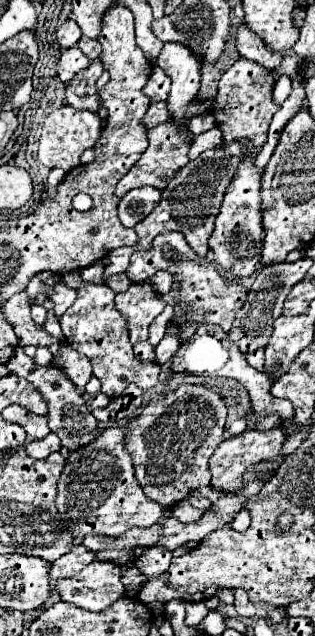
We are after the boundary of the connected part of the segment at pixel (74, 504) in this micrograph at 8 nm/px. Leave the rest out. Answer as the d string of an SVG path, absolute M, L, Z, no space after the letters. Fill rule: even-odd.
M125 427L103 429L97 441L69 455L57 487L57 509L75 537L85 537L89 533L115 537L133 527L147 529L163 519L167 507L151 501L135 479L133 461L125 449L127 433L129 429Z

